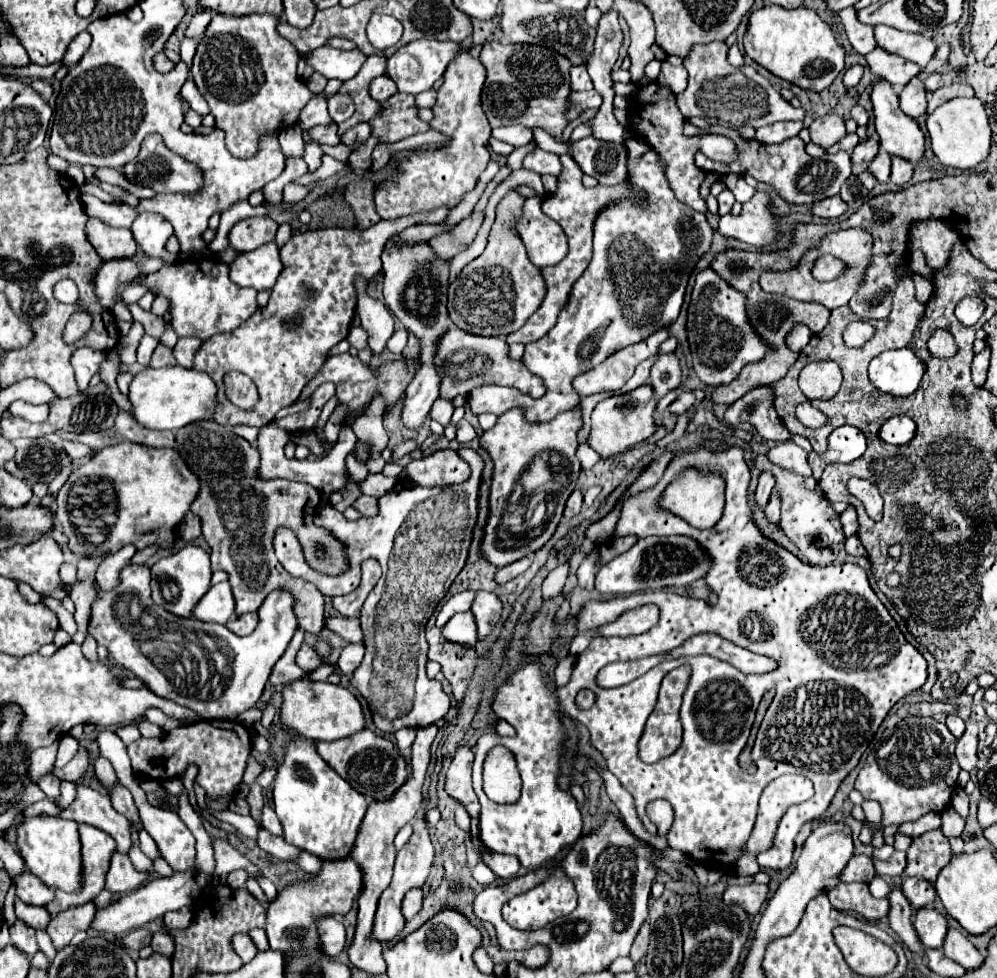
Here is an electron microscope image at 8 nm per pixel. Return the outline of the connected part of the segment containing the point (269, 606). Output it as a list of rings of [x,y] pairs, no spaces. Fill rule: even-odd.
[[[128,565],[120,575],[116,591],[102,593],[92,603],[88,633],[104,645],[112,659],[132,671],[152,693],[176,701],[192,709],[200,719],[236,719],[240,713],[256,707],[274,663],[284,655],[298,623],[292,611],[290,593],[270,593],[260,605],[260,623],[248,637],[236,637],[226,625],[202,623],[198,619],[172,617],[150,599],[150,569],[142,565]],[[156,625],[150,633],[140,627]],[[198,631],[198,641],[194,641]],[[188,645],[196,645],[190,651]],[[198,661],[210,661],[208,681],[200,681]]]

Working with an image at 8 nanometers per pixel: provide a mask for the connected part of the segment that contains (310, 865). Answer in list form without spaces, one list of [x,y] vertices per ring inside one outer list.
[[[300,853],[300,857],[298,857],[298,867],[302,869],[302,871],[306,871],[306,873],[310,873],[310,875],[318,875],[320,873],[320,869],[322,869],[322,861],[320,859],[316,859],[316,857],[312,857],[310,853]]]

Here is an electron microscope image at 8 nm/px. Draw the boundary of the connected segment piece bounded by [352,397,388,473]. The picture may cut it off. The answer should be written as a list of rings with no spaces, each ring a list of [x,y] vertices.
[[[374,399],[368,415],[364,415],[362,419],[352,423],[352,429],[356,429],[356,437],[358,441],[370,441],[372,447],[372,461],[368,461],[368,469],[370,473],[380,473],[382,467],[386,465],[386,461],[380,457],[380,451],[384,451],[388,447],[388,433],[382,427],[382,399]]]

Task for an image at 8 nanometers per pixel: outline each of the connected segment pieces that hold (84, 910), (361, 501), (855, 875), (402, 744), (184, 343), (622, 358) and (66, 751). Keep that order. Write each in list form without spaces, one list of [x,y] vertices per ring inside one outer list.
[[[90,901],[90,903],[84,903],[76,909],[68,909],[64,913],[58,913],[52,917],[50,925],[46,927],[56,951],[60,951],[62,947],[70,945],[70,939],[74,937],[76,931],[86,931],[92,917],[94,917],[94,911],[96,911],[96,905]]]
[[[362,495],[362,497],[358,497],[358,499],[352,503],[352,507],[354,507],[362,517],[374,517],[374,515],[378,513],[378,499],[376,499],[376,497],[366,497],[366,495]]]
[[[854,855],[846,869],[844,869],[844,881],[860,881],[860,883],[870,883],[876,877],[874,861],[868,855]]]
[[[400,729],[400,731],[394,735],[396,747],[400,749],[400,753],[404,753],[406,749],[410,749],[410,745],[412,745],[412,741],[414,741],[414,735],[416,735],[414,729]]]
[[[188,337],[188,339],[178,339],[176,347],[174,347],[174,357],[176,361],[182,365],[182,367],[192,367],[192,357],[196,353],[196,349],[200,347],[202,341],[196,341],[194,337]]]
[[[664,329],[664,333],[654,333],[652,337],[648,337],[648,341],[640,345],[630,345],[628,349],[614,353],[612,357],[608,357],[608,361],[596,365],[596,369],[590,369],[588,373],[576,377],[576,381],[572,383],[576,393],[580,397],[586,397],[600,391],[620,389],[630,379],[636,365],[648,359],[650,355],[656,355],[660,343],[666,339],[668,339],[668,331]]]
[[[70,735],[61,738],[54,766],[64,766],[72,760],[79,749],[79,742]]]

